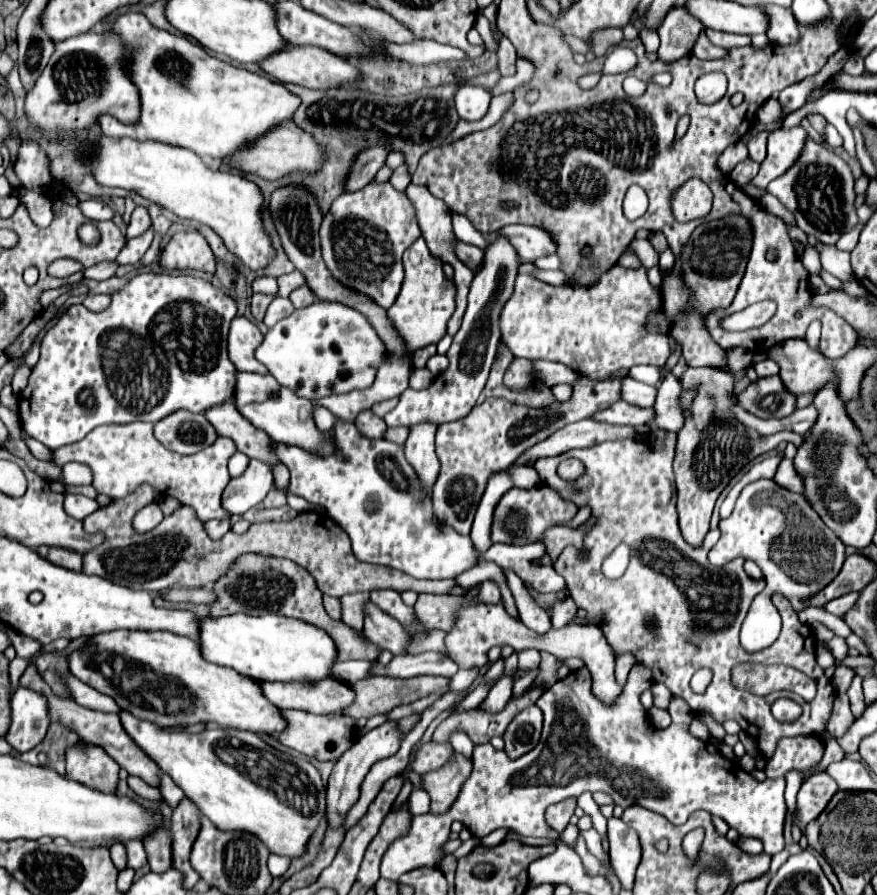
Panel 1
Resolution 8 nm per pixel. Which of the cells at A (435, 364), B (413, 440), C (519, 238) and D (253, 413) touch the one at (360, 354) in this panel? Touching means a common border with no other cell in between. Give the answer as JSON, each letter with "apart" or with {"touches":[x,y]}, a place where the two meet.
{"A":"apart","B":"apart","C":"apart","D":{"touches":[289,388]}}

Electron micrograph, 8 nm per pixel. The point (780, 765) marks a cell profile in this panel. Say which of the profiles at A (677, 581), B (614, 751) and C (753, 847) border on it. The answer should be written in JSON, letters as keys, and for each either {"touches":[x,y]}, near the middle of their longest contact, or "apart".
{"A":{"touches":[792,736]},"B":{"touches":[774,778]},"C":"apart"}

